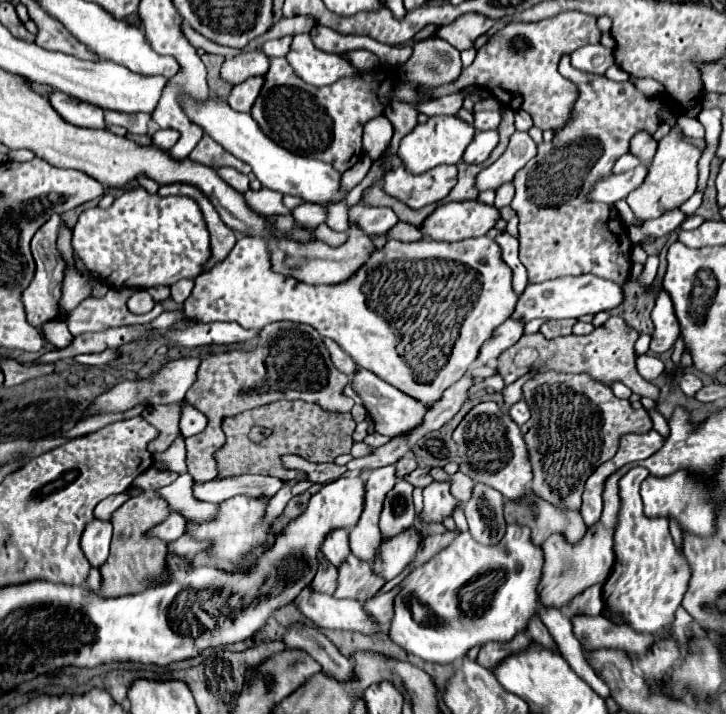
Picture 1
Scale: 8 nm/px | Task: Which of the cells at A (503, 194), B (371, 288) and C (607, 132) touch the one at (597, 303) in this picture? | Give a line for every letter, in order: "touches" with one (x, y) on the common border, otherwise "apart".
A: apart
B: touches (514, 305)
C: touches (579, 275)

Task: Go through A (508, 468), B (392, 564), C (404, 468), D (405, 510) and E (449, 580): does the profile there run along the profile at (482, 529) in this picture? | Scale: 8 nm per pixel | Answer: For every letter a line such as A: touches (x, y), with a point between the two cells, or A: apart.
A: touches (493, 489)
B: apart
C: apart
D: apart
E: touches (485, 544)

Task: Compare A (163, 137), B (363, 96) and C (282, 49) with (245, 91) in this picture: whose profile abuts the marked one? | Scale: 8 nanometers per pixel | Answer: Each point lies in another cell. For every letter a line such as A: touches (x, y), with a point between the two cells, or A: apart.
A: apart
B: touches (259, 93)
C: apart

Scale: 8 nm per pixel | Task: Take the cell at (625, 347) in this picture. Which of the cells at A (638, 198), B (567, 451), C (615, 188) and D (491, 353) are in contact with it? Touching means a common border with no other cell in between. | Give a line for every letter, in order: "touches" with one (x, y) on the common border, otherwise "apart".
A: apart
B: touches (577, 372)
C: apart
D: touches (506, 349)

